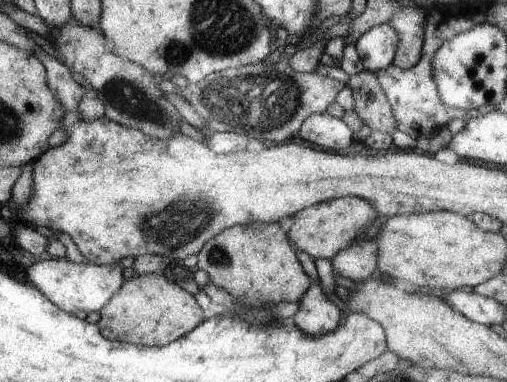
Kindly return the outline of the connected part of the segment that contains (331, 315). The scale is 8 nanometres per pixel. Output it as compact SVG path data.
M319 283L312 285L298 302L299 309L293 317L298 330L310 336L336 330L343 312L325 295Z

